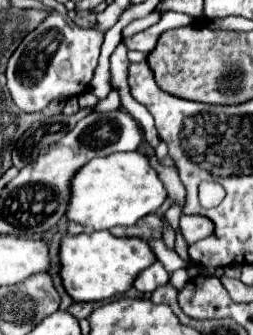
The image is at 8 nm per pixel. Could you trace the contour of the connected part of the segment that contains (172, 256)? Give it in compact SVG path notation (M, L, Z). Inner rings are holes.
M149 240L149 244L151 244L151 248L155 250L155 256L159 258L159 262L165 266L165 270L169 274L175 272L175 270L179 270L179 268L187 268L189 266L189 262L183 260L175 250L167 248L163 240Z

